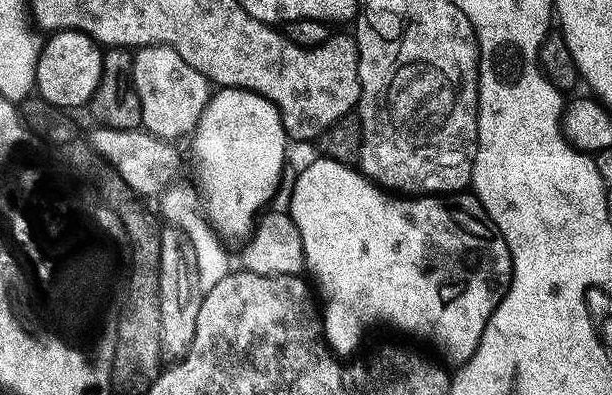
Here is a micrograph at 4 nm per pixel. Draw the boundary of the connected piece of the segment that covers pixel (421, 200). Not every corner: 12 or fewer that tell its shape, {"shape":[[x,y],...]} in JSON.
{"shape":[[324,156],[287,210],[338,356],[372,326],[469,362],[513,279],[469,192]]}

